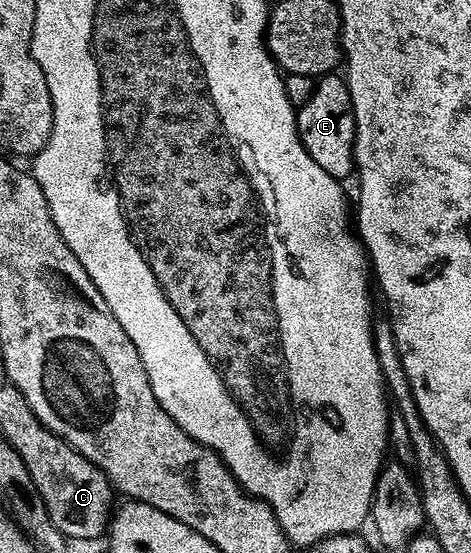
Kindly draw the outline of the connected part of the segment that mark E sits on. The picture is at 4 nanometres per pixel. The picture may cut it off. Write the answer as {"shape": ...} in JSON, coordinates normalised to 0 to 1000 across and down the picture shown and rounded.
{"shape":[[[720,134],[682,136],[669,145],[658,175],[628,203],[628,224],[641,262],[701,320],[715,327],[749,322],[756,309],[756,221],[739,152]]]}

